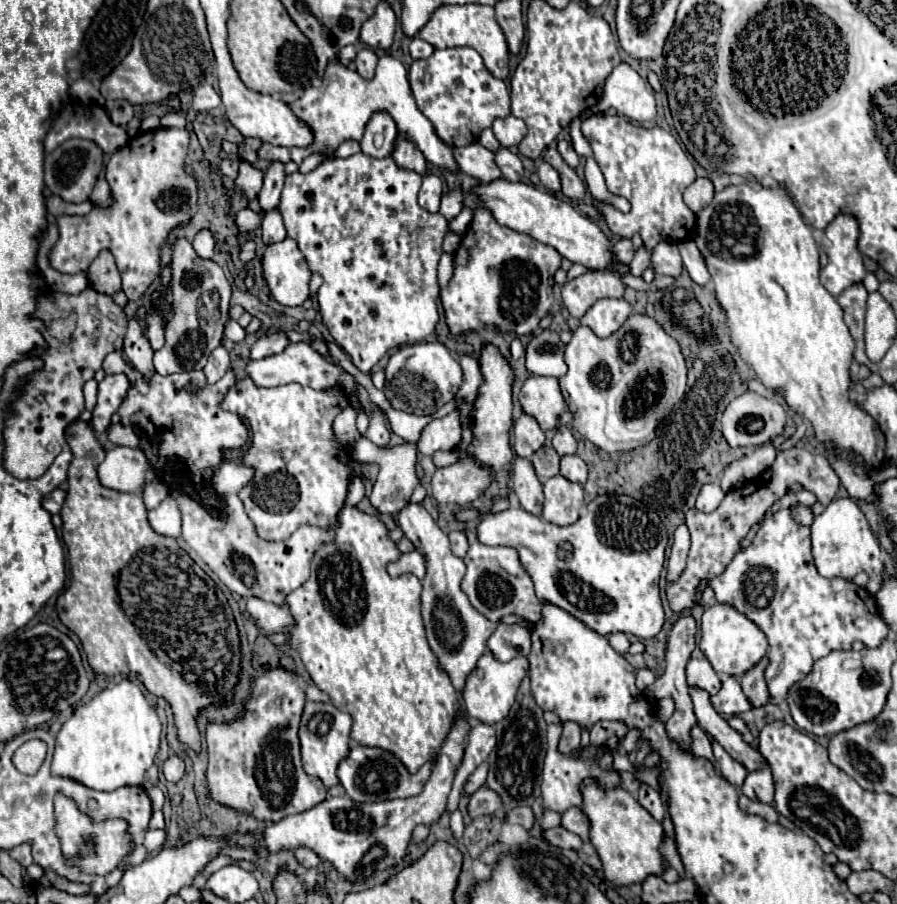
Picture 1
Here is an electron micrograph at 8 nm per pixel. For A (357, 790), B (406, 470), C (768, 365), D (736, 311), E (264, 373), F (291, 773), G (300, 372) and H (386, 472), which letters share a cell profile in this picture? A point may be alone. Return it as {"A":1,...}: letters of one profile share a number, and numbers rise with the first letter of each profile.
{"A":1,"B":2,"C":3,"D":3,"E":4,"F":5,"G":4,"H":2}

